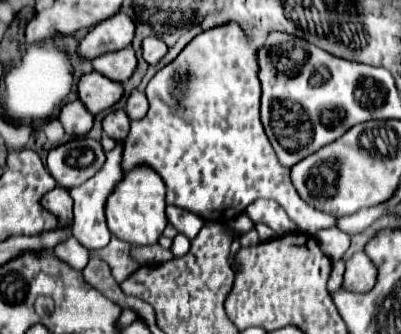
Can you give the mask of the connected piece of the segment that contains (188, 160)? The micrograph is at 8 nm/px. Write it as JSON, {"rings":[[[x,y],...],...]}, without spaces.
{"rings":[[[231,22],[191,40],[185,50],[165,68],[161,68],[147,84],[149,112],[141,120],[131,122],[131,132],[123,142],[121,170],[129,172],[135,166],[151,166],[166,185],[166,204],[179,206],[199,214],[203,220],[231,222],[253,200],[271,198],[279,202],[301,232],[315,234],[323,228],[335,228],[337,220],[329,214],[311,208],[303,202],[291,184],[289,168],[283,168],[275,156],[271,142],[259,120],[261,86],[257,78],[257,48],[247,40],[243,30]]]}

